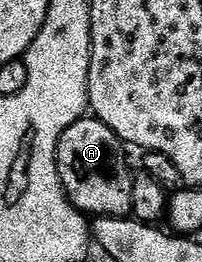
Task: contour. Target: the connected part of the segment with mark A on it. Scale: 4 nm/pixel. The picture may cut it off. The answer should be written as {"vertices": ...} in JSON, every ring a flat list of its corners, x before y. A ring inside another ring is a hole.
{"vertices":[[84,118,65,130,57,146,57,170,71,204,91,218,131,216,135,176,127,165,125,145,105,122]]}

